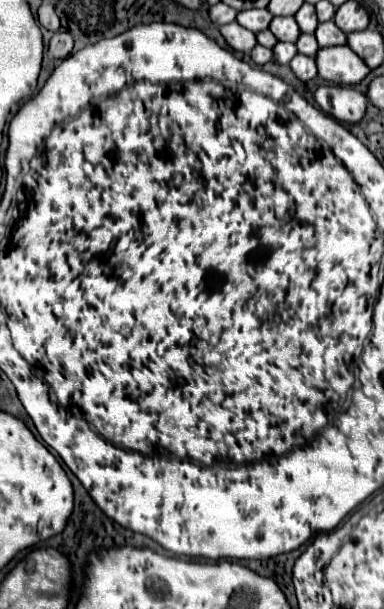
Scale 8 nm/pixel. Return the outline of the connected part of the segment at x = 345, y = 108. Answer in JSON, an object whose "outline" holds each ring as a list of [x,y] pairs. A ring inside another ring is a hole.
{"outline":[[[322,85],[316,89],[314,99],[324,113],[344,123],[358,123],[368,107],[364,93],[342,85]]]}

